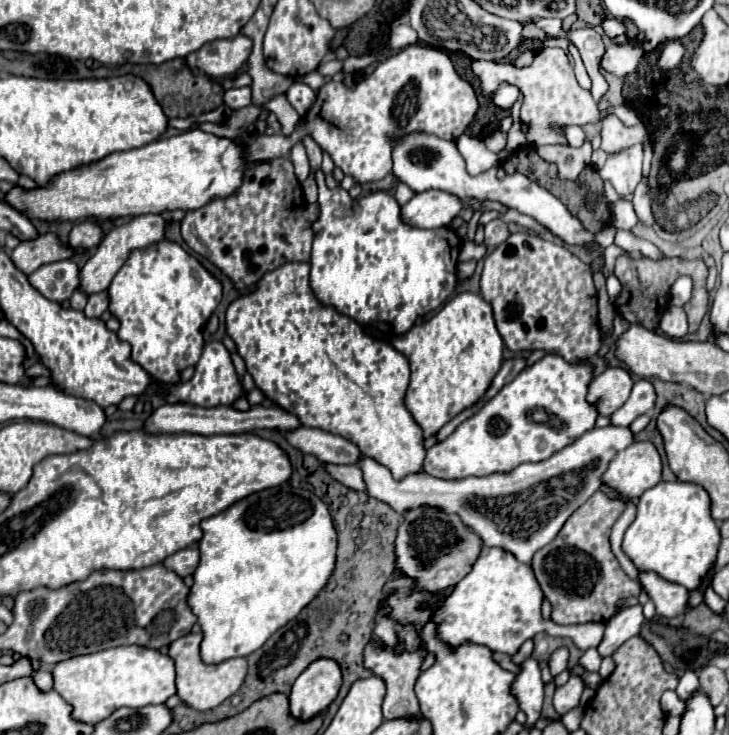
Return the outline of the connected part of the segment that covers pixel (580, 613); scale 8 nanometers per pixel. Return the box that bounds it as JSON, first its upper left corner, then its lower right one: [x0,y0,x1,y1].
[532,490,640,626]

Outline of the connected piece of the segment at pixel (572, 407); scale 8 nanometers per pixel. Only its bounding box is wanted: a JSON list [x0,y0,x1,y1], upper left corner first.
[424,354,600,480]

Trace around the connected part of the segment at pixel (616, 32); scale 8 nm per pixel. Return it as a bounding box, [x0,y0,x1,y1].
[600,16,628,40]

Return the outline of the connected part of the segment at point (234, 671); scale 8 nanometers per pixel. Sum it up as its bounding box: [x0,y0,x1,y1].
[168,634,248,710]

